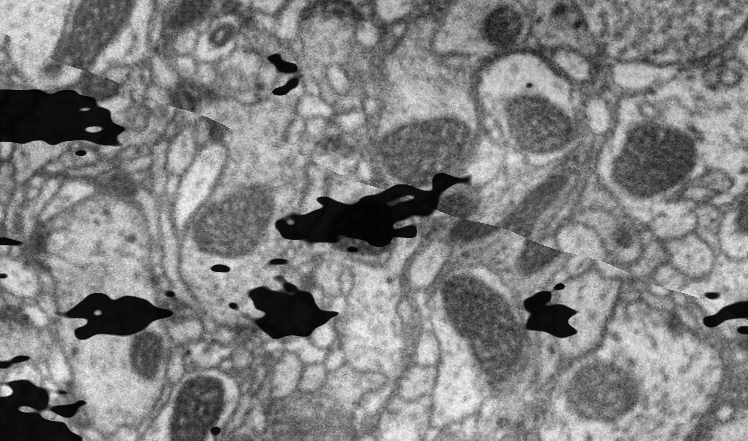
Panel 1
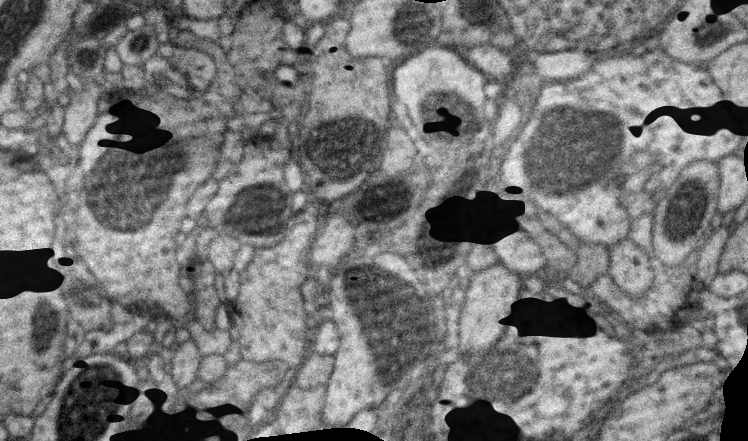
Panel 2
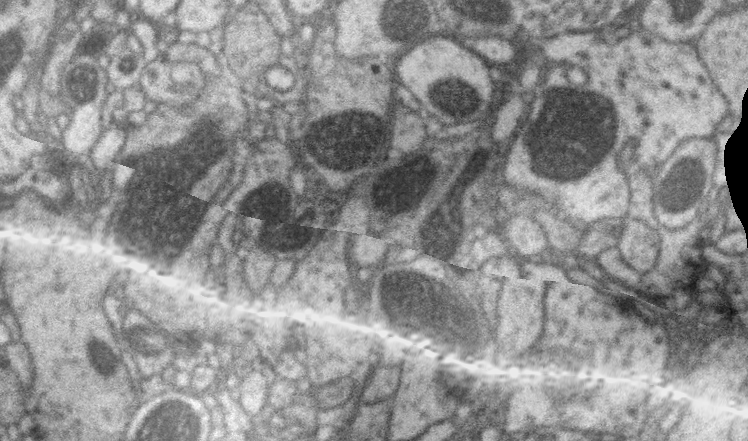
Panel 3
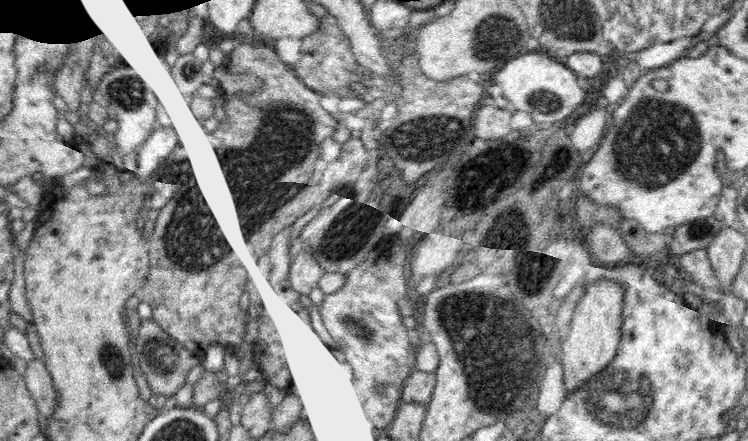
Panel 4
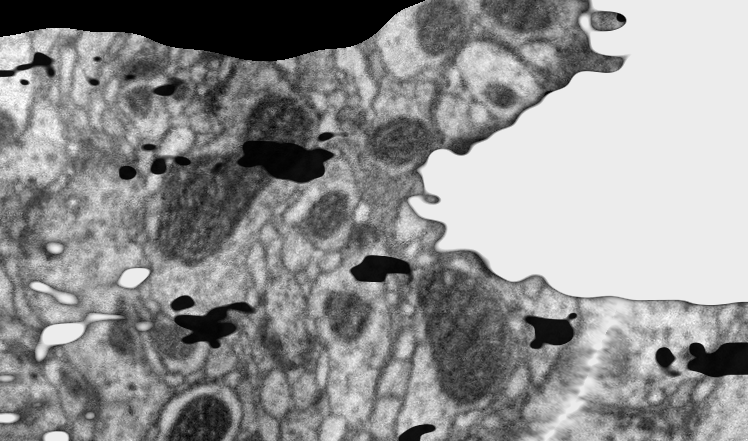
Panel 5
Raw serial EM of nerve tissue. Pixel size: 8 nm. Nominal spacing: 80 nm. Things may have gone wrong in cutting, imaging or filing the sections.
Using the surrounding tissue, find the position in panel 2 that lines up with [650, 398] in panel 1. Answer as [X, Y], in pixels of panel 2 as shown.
[554, 378]

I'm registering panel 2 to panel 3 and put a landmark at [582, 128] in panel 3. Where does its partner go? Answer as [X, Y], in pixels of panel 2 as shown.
[582, 146]

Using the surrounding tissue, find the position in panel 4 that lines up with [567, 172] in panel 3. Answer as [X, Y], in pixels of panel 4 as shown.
[654, 175]

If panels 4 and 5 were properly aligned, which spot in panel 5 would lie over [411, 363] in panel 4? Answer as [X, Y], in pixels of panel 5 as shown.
[388, 351]

